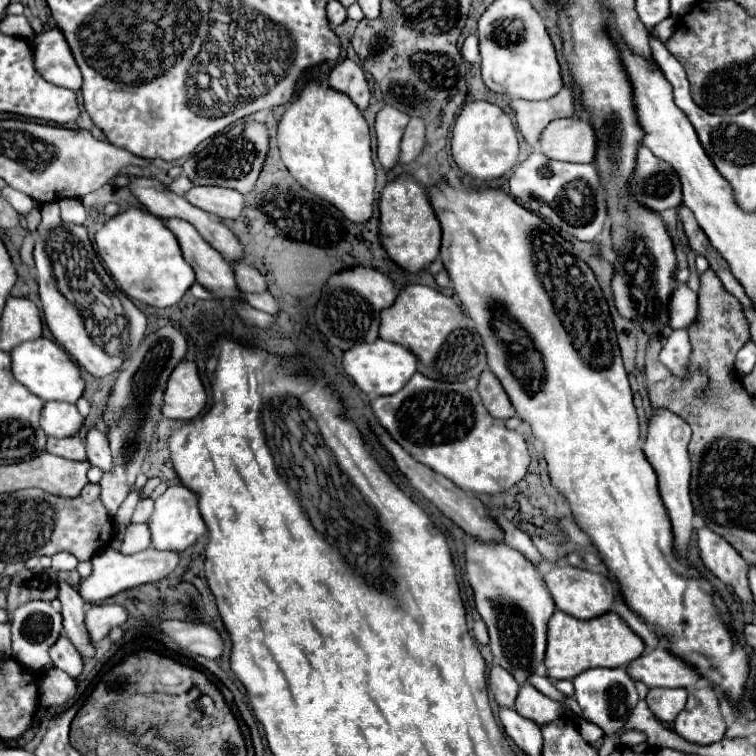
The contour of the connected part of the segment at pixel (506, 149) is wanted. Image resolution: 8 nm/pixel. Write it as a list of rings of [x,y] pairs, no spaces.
[[[469,102],[457,116],[453,136],[451,136],[451,152],[455,164],[469,176],[481,182],[489,182],[493,178],[503,176],[517,164],[519,142],[517,130],[511,118],[491,102]]]

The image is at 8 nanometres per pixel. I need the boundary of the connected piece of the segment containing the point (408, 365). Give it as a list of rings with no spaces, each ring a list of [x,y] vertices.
[[[377,338],[371,344],[357,344],[357,348],[349,348],[343,354],[343,368],[345,368],[345,374],[353,378],[353,382],[365,394],[385,396],[385,394],[399,392],[409,382],[409,378],[417,370],[417,358],[409,350],[401,348],[399,344]]]

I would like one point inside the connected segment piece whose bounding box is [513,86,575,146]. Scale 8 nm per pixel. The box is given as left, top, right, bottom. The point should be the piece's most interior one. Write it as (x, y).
(532, 117)

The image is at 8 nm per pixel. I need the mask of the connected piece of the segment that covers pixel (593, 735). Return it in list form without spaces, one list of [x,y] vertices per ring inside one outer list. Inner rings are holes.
[[[577,723],[578,728],[582,729],[582,734],[587,738],[587,742],[597,741],[603,735],[602,730],[598,726],[593,726],[593,724]]]

